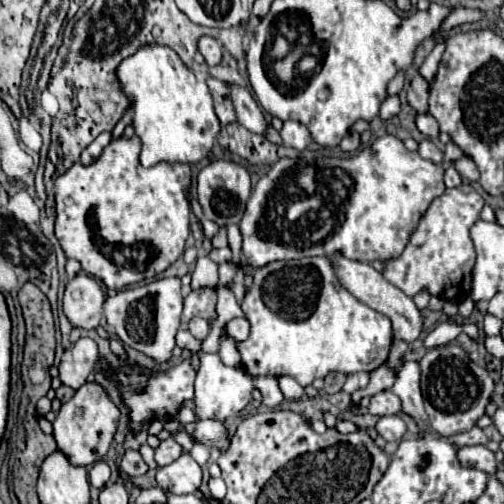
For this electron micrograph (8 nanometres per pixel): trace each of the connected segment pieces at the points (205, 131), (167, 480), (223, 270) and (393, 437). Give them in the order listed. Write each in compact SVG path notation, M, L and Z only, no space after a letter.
M157 43L141 45L117 67L117 81L131 103L131 127L141 139L139 161L143 167L153 167L159 161L195 165L209 155L221 129L209 87L195 77L173 49Z
M181 455L177 461L159 467L155 481L163 491L173 495L195 493L201 485L201 467L189 455Z
M235 263L219 265L219 285L233 285L233 275L235 275Z
M393 415L393 417L381 417L375 429L385 441L401 441L401 437L407 431L407 425L399 415Z

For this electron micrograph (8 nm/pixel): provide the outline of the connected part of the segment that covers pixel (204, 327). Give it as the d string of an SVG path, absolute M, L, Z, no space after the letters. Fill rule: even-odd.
M193 317L193 319L189 321L189 333L191 333L195 339L203 341L203 339L209 335L209 321L205 321L205 319L201 319L201 317Z

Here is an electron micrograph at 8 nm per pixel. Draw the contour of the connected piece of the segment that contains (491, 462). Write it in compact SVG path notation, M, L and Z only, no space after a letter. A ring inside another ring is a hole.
M473 445L473 447L457 449L457 459L461 461L461 465L473 467L473 469L481 469L487 475L493 475L497 471L495 455L487 447L483 447L483 445Z

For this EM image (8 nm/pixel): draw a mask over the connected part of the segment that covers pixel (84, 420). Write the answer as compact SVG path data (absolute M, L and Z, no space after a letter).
M99 383L81 385L81 389L77 389L75 395L61 405L57 419L53 421L53 429L55 429L53 435L59 451L63 451L73 465L83 465L83 467L93 465L95 461L107 455L113 435L119 427L119 415L121 411L109 399L107 391Z

